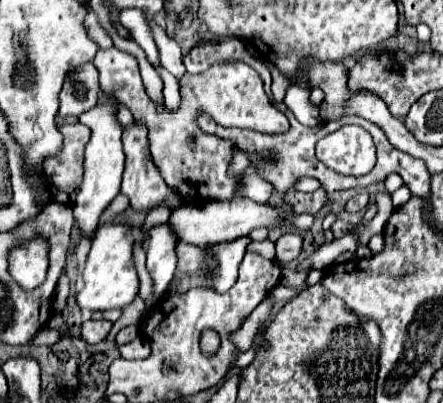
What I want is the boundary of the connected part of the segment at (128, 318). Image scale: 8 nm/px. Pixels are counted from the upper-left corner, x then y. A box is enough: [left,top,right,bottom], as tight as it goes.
[106,295,146,341]

